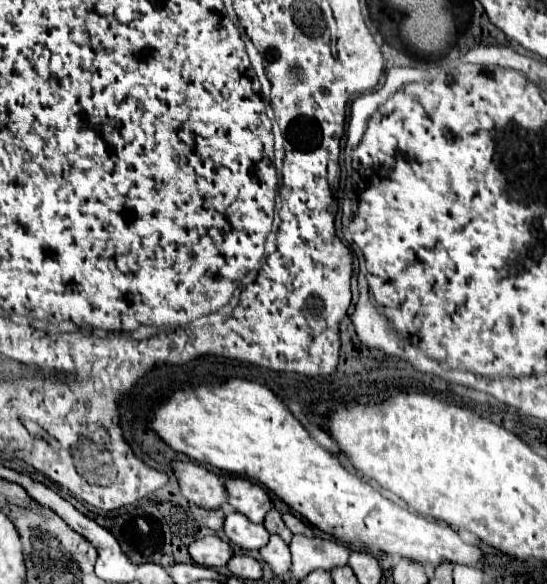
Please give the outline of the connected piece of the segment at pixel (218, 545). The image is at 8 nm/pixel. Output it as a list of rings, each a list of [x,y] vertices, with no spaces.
[[[206,536],[202,540],[192,542],[188,552],[196,564],[208,566],[208,568],[222,568],[232,556],[230,544],[218,536]]]

